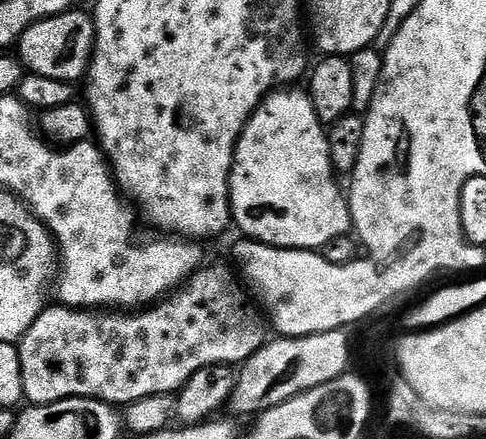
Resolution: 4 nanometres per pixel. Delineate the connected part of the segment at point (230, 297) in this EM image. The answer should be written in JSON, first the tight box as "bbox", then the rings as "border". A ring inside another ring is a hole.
{"bbox":[17,265,268,408],"border":[[[203,265],[173,294],[137,312],[107,312],[102,308],[71,310],[61,304],[47,305],[17,343],[24,380],[23,399],[31,406],[47,406],[65,398],[95,398],[97,402],[125,408],[148,396],[177,395],[200,368],[234,368],[244,364],[267,341],[268,326],[259,307],[250,303],[249,296],[242,291],[243,283],[231,270],[226,266]]]}

